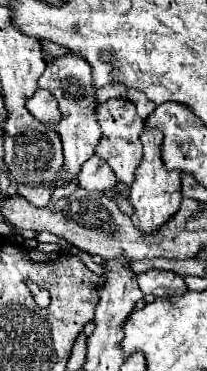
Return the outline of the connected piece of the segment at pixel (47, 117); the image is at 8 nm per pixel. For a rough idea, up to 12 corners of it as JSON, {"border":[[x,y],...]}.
{"border":[[37,89],[25,107],[37,121],[55,127],[61,119],[55,97]]}

